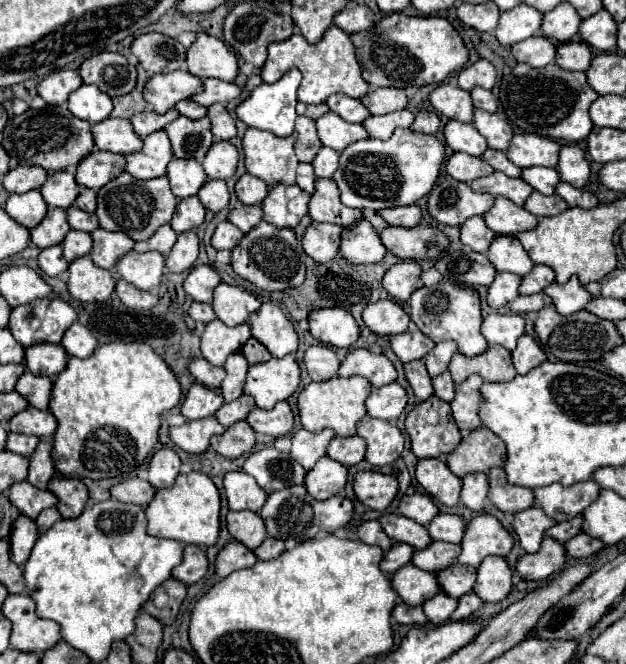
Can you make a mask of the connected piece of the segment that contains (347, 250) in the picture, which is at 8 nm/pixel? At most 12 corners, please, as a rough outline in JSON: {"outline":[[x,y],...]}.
{"outline":[[368,220],[344,230],[340,254],[376,264],[386,248]]}

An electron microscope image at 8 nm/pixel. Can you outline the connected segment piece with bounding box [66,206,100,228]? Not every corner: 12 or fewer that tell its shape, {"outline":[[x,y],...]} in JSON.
{"outline":[[76,206],[68,208],[70,226],[96,226],[94,214],[80,212]]}

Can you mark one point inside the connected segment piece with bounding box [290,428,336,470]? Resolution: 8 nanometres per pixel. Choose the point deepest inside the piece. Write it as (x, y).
(307, 448)

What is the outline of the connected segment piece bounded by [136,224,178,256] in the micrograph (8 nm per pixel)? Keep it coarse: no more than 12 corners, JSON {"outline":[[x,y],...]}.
{"outline":[[164,224],[148,242],[136,242],[138,252],[156,250],[166,256],[178,234]]}

